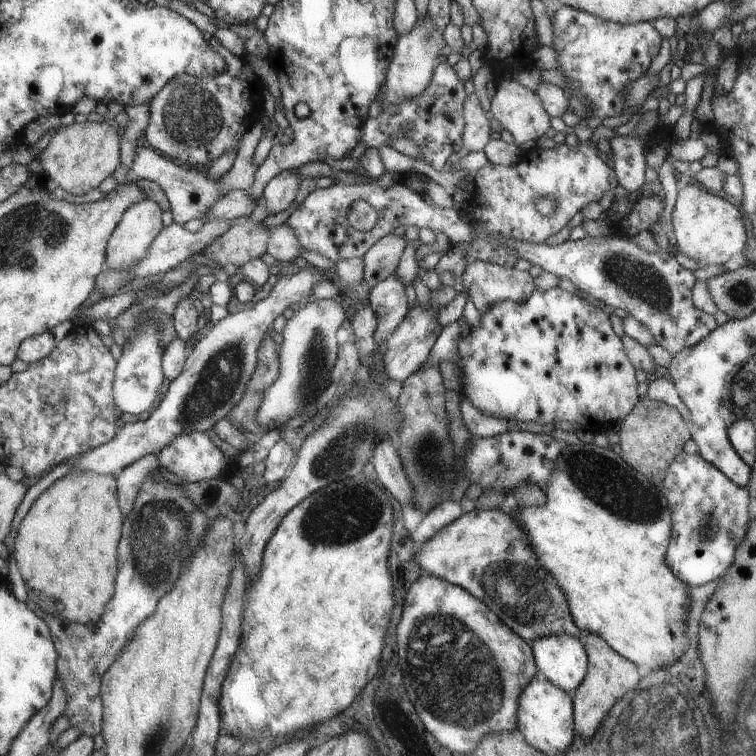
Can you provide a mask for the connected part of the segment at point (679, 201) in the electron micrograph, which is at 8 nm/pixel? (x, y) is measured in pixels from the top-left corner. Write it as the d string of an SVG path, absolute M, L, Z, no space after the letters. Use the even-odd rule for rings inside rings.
M694 181L677 190L671 224L677 250L681 255L685 254L687 258L695 260L699 267L723 264L733 254L742 252L745 246L745 228L741 212L727 200L717 198L717 194L709 193Z

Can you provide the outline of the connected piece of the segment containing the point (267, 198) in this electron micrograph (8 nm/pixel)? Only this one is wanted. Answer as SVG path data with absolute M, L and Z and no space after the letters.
M291 169L283 170L269 180L262 193L268 215L285 210L293 202L293 197L301 180L302 177Z

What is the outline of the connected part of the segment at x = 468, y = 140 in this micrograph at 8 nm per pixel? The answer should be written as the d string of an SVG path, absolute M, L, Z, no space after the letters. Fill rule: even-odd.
M474 92L464 98L462 115L464 118L463 149L466 152L481 151L489 142L489 120L485 118L485 112L479 106L479 100Z

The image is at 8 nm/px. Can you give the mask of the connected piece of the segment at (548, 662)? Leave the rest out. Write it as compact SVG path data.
M553 634L530 643L542 678L572 697L587 674L588 655L583 644L567 634Z

